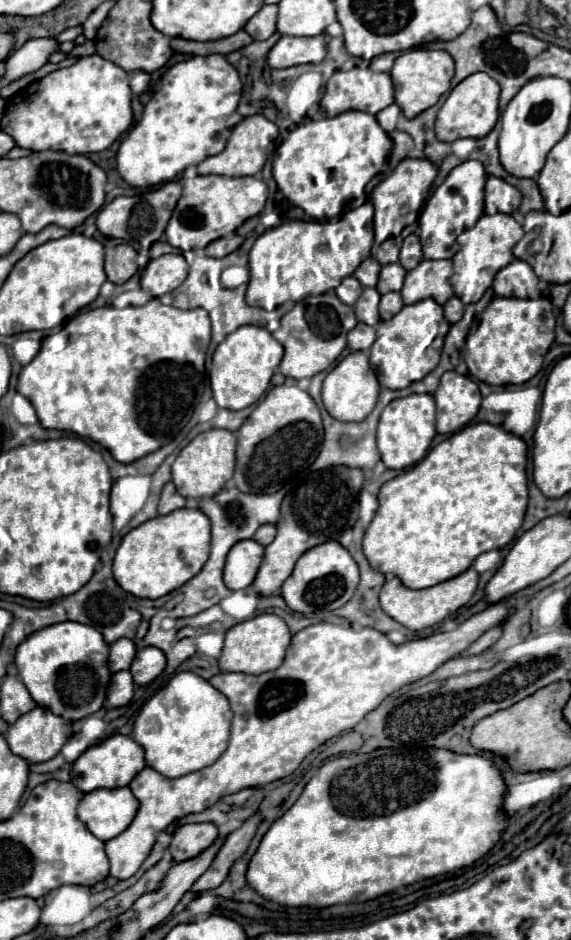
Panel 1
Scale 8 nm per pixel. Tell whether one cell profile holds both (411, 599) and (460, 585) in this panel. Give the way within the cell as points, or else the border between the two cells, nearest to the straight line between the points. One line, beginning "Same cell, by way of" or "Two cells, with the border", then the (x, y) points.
Same cell, by way of (437, 593)

